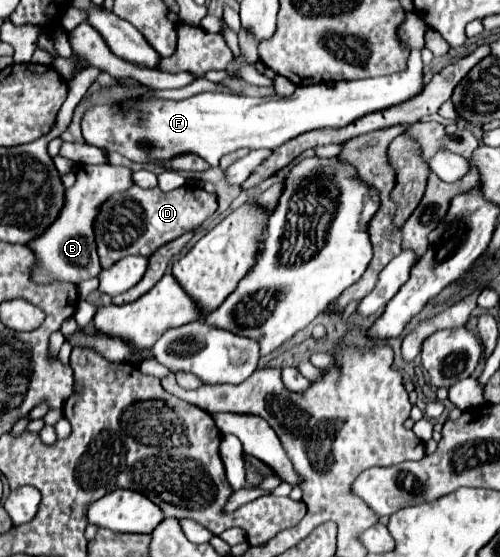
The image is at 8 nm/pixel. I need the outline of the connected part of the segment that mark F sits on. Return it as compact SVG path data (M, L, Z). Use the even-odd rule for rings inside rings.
M412 49L408 69L398 75L338 81L334 87L302 85L296 87L296 91L288 97L238 97L206 91L182 101L146 97L128 105L125 111L122 110L124 100L94 105L88 107L82 117L82 135L88 145L116 151L140 165L158 165L160 161L170 161L178 155L192 153L214 167L218 166L222 155L232 153L240 147L274 149L312 129L350 125L368 113L410 99L418 89L422 89L422 85L420 49ZM144 145L148 149L142 149Z

